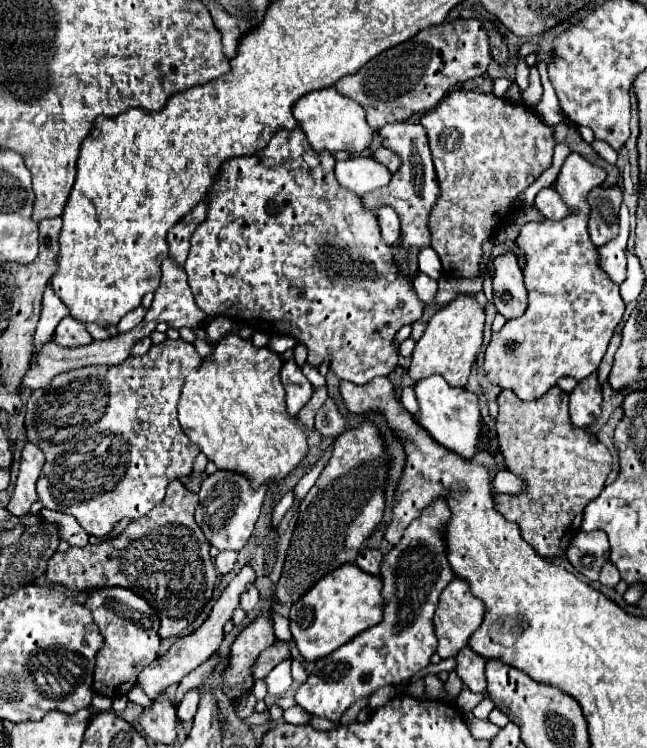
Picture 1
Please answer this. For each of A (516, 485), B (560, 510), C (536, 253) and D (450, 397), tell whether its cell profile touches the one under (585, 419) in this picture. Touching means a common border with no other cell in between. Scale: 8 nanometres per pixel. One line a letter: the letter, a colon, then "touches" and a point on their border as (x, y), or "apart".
A: apart
B: touches (568, 416)
C: touches (586, 376)
D: apart

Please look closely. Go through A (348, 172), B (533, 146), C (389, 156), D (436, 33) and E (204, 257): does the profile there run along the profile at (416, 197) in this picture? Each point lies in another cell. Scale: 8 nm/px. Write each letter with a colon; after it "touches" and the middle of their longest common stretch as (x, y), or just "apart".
A: touches (379, 187)
B: touches (436, 179)
C: touches (398, 155)
D: touches (392, 122)
E: touches (365, 205)

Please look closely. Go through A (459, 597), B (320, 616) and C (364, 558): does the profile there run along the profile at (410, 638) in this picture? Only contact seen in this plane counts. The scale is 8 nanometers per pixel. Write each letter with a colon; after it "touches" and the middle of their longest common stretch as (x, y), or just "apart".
A: touches (434, 612)
B: touches (365, 629)
C: touches (380, 564)

